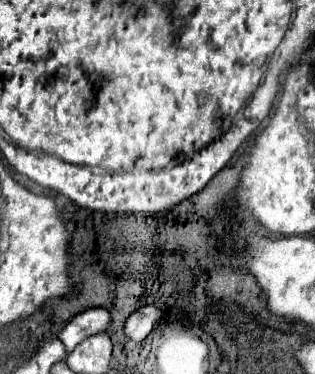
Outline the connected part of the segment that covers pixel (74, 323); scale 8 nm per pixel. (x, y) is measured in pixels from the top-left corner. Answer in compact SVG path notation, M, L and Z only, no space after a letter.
M90 308L76 314L68 322L68 326L60 332L60 340L64 342L66 352L70 354L82 342L82 338L88 338L92 334L102 334L102 332L108 334L110 324L112 324L112 316L106 308Z

